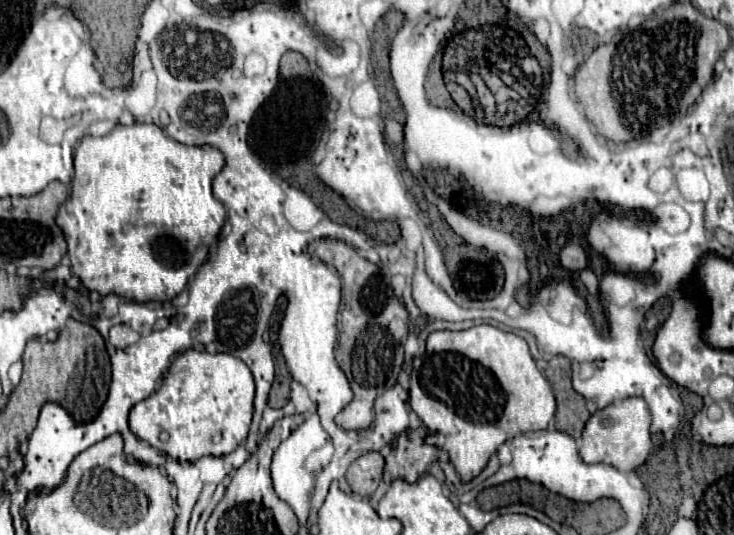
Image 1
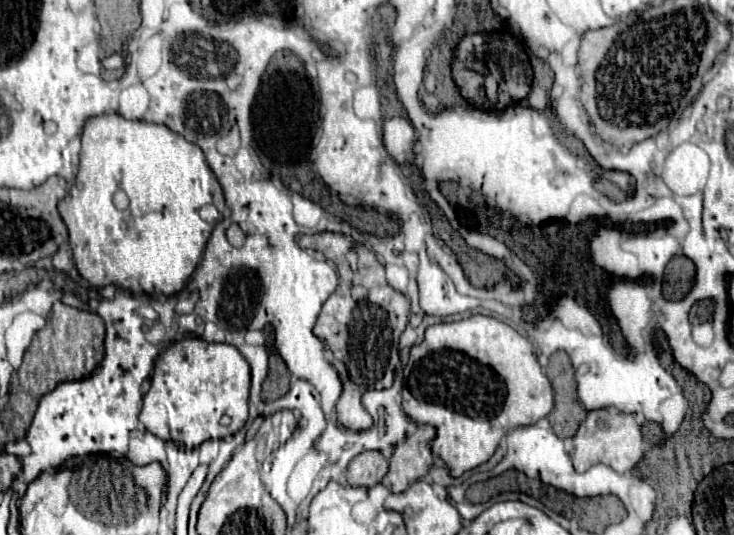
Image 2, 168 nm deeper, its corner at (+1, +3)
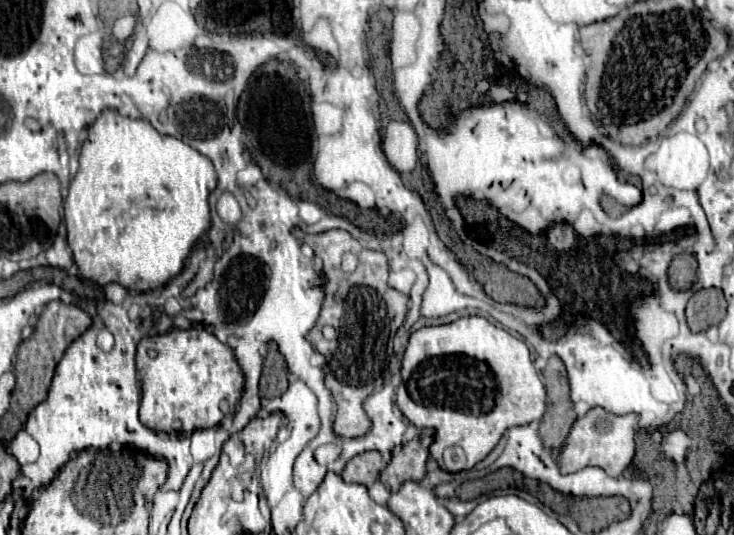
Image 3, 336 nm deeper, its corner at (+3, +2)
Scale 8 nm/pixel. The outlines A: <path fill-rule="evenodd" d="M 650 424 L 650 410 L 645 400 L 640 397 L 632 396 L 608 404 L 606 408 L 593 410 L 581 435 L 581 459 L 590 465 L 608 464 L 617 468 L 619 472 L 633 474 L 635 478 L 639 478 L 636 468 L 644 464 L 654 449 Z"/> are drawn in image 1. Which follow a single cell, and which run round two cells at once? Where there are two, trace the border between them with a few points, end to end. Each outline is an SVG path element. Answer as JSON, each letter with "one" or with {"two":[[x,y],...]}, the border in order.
{"A":"one"}

